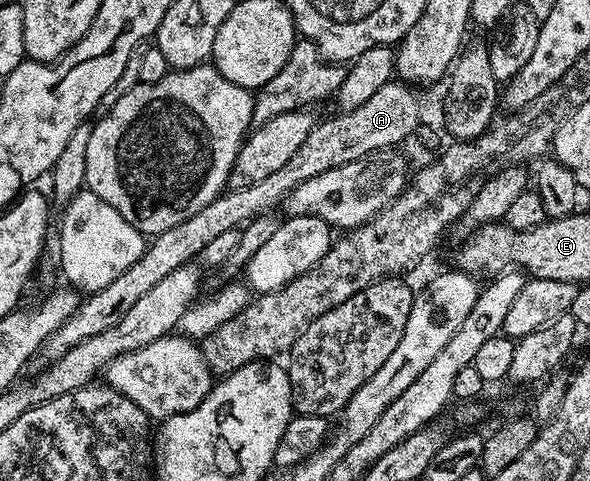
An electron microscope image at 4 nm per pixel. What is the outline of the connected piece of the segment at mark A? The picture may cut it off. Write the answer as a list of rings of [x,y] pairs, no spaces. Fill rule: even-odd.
[[[393,78],[386,86],[382,86],[382,90],[374,93],[367,102],[362,102],[362,106],[358,106],[349,112],[337,111],[335,113],[336,116],[322,121],[321,124],[320,121],[313,123],[312,128],[306,134],[306,142],[302,142],[302,146],[298,146],[298,151],[295,152],[294,158],[290,158],[290,162],[286,162],[276,173],[262,178],[262,182],[254,182],[254,186],[244,186],[221,192],[220,195],[214,198],[214,202],[210,202],[210,206],[202,206],[202,210],[198,210],[198,214],[194,214],[194,218],[186,218],[186,222],[178,222],[178,226],[170,226],[170,230],[151,237],[150,243],[145,247],[142,258],[138,258],[138,262],[134,262],[134,266],[130,266],[130,270],[122,270],[122,274],[118,274],[118,278],[114,278],[114,282],[102,286],[102,290],[87,293],[81,299],[78,310],[54,334],[50,334],[50,338],[46,338],[46,342],[34,357],[34,364],[37,364],[37,369],[43,370],[47,368],[48,365],[53,364],[58,358],[62,358],[62,354],[66,354],[71,348],[78,346],[78,342],[86,342],[86,338],[94,338],[94,334],[102,334],[102,330],[110,330],[110,326],[118,326],[118,322],[122,322],[122,317],[148,293],[150,286],[156,285],[157,282],[162,282],[162,278],[166,278],[166,274],[170,274],[170,270],[178,270],[178,266],[193,263],[202,248],[209,245],[214,238],[218,237],[218,234],[223,234],[226,230],[240,228],[247,224],[248,221],[256,220],[260,216],[269,215],[269,212],[272,210],[270,208],[274,207],[279,200],[281,203],[288,196],[290,190],[294,190],[294,186],[306,182],[306,178],[318,178],[318,174],[326,174],[326,170],[334,170],[335,168],[346,166],[346,162],[362,160],[374,152],[383,152],[386,148],[400,146],[400,143],[411,132],[413,135],[421,126],[419,100],[420,96],[415,87]]]

